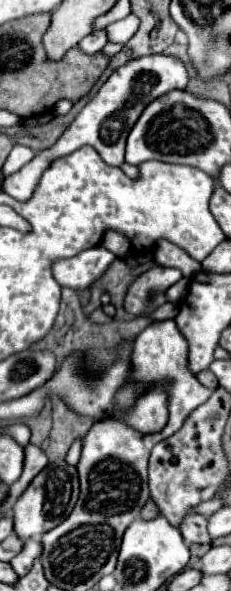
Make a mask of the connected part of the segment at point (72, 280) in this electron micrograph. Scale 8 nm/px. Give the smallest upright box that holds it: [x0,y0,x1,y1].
[54,246,117,290]

